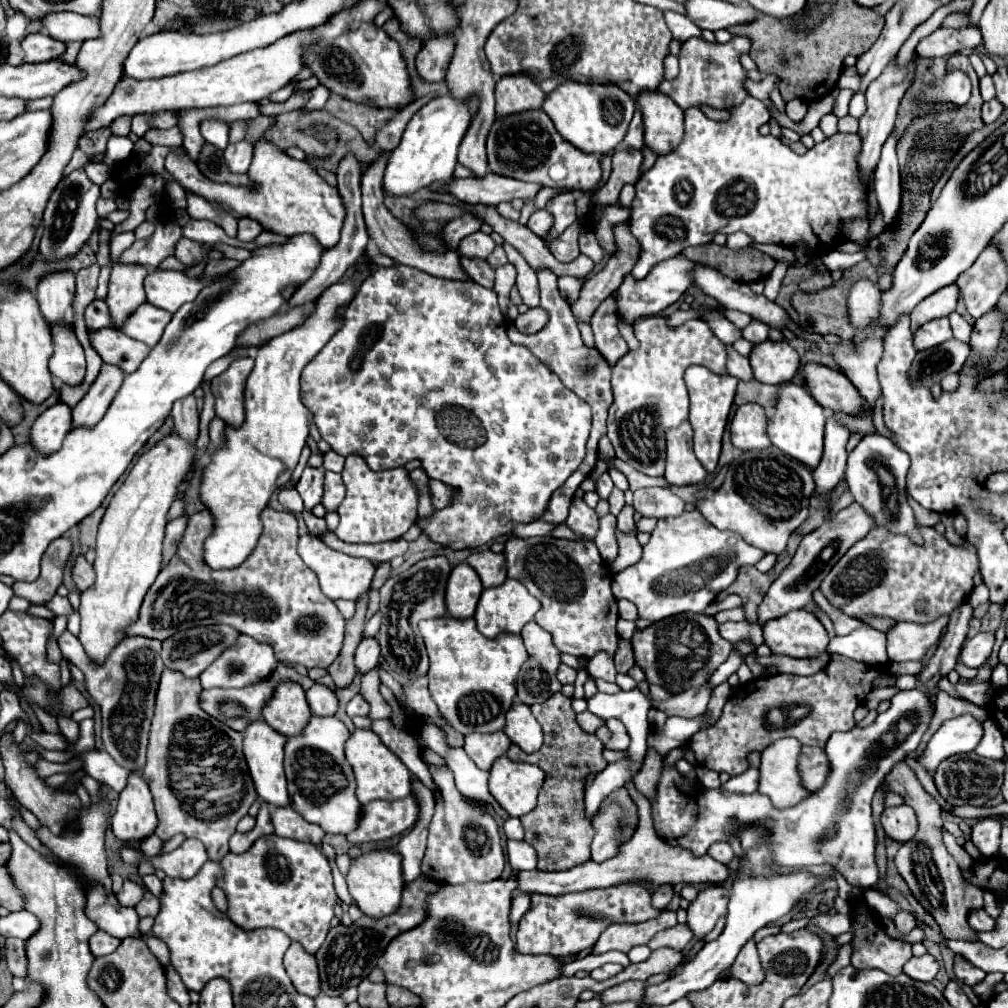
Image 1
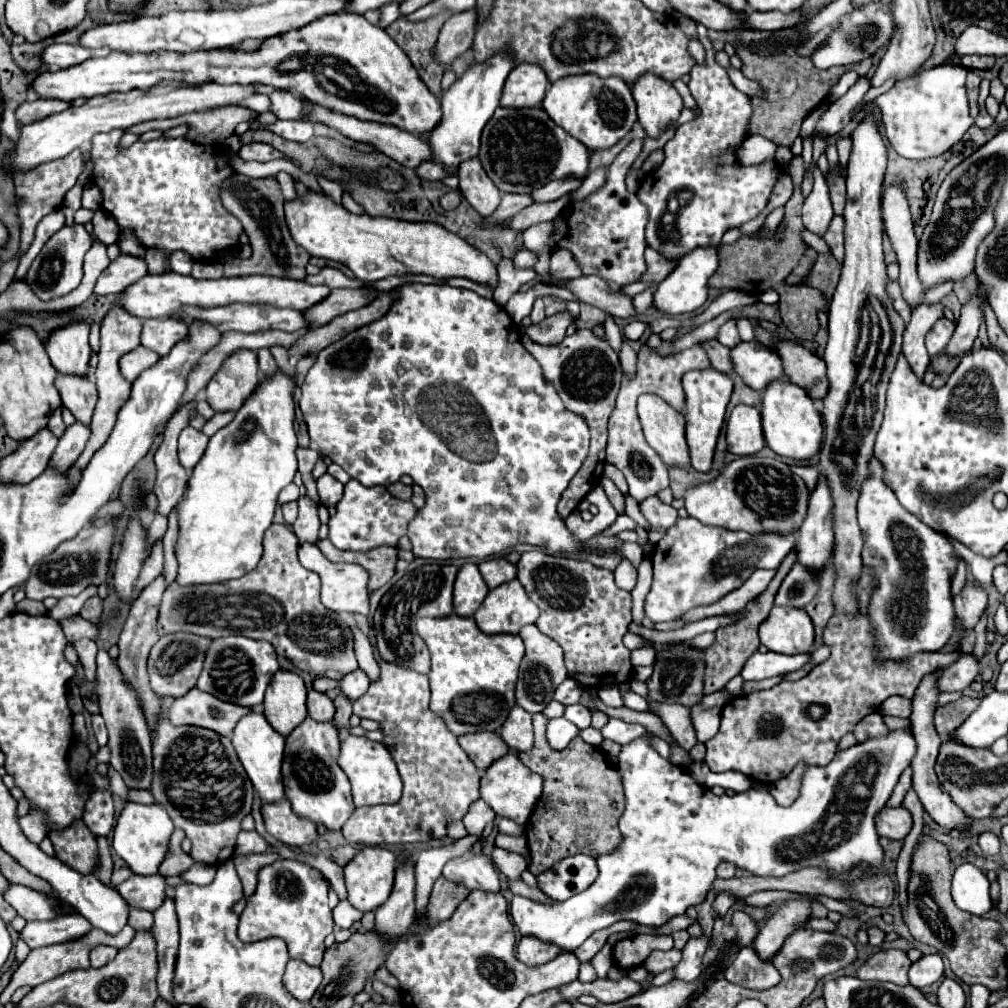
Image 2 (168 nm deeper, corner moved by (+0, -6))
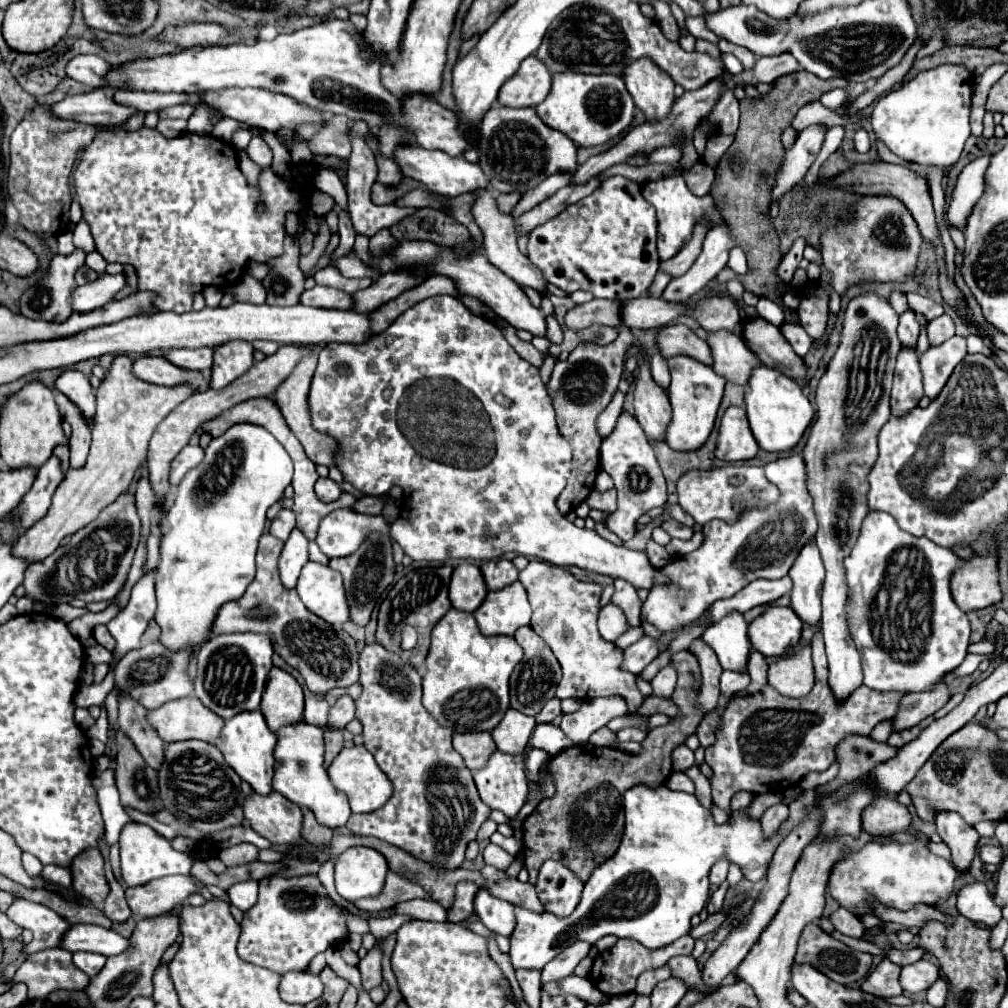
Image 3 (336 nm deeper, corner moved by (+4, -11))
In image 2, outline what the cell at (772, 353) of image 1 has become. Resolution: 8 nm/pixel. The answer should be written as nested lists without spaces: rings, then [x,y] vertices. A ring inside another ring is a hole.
[[[755,340],[737,344],[731,350],[731,358],[735,362],[735,372],[753,390],[761,392],[771,382],[785,378],[781,356]]]

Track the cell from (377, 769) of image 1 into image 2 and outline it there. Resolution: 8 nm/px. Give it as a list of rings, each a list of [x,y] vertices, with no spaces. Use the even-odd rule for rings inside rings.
[[[349,734],[341,742],[341,756],[339,766],[347,774],[351,786],[353,786],[353,802],[355,806],[373,806],[373,804],[395,804],[401,798],[401,778],[395,766],[395,760],[391,758],[389,750],[381,742],[367,740],[365,736],[353,736]]]

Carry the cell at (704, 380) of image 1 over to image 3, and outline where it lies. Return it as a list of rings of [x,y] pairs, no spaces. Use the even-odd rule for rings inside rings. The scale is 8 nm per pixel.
[[[687,355],[669,357],[667,365],[669,365],[669,373],[671,373],[671,385],[667,389],[667,395],[669,395],[669,401],[673,407],[673,415],[671,415],[671,421],[665,431],[665,443],[669,447],[673,447],[675,451],[695,451],[707,441],[707,437],[715,425],[717,409],[719,409],[719,403],[723,397],[725,379],[719,377],[711,367],[699,363],[693,357],[687,357]]]

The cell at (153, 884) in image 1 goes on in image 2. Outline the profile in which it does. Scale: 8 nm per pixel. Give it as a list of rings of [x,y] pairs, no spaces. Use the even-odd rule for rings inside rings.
[[[165,898],[163,904],[153,912],[155,924],[151,928],[151,934],[157,942],[157,960],[159,960],[159,974],[157,974],[157,986],[159,996],[175,1004],[171,994],[171,980],[175,970],[175,954],[179,944],[179,928],[177,928],[177,916],[175,906],[171,898]]]

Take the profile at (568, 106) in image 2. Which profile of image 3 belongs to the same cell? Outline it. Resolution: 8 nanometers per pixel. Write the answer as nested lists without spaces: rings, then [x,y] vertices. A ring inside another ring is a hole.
[[[553,73],[553,87],[543,103],[537,107],[541,121],[565,133],[579,147],[603,145],[623,133],[633,119],[633,99],[625,89],[621,75],[585,75],[585,73]]]

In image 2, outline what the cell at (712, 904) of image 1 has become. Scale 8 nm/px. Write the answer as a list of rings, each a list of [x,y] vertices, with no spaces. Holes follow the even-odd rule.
[[[701,934],[697,938],[689,938],[689,942],[683,948],[683,958],[675,966],[675,978],[695,980],[701,974],[703,954],[705,954],[707,942],[709,942],[709,936],[707,934]]]

